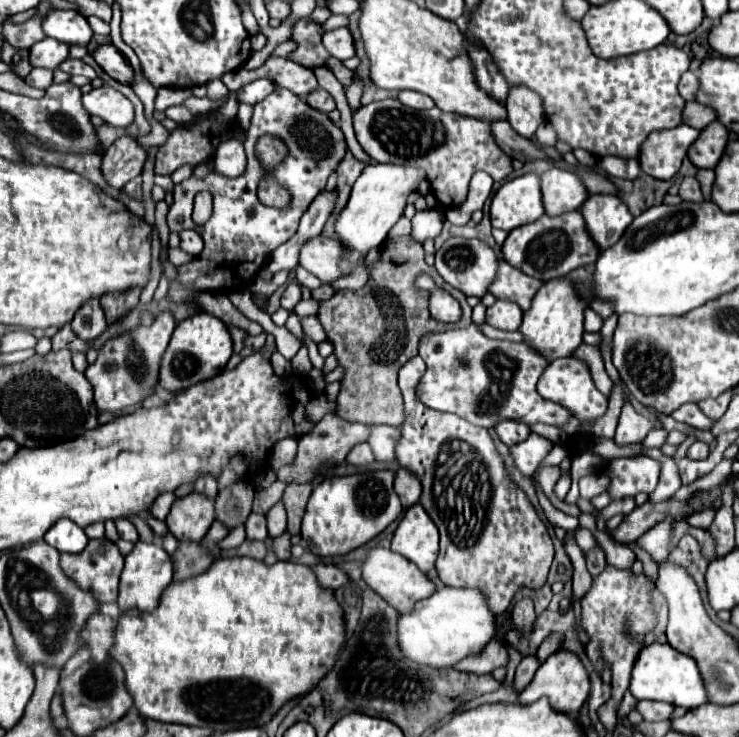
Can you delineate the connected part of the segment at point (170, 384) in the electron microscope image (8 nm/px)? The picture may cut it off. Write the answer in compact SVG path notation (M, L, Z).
M197 312L177 324L171 342L163 354L159 384L171 392L185 390L197 382L217 376L233 354L233 340L223 320L207 312Z

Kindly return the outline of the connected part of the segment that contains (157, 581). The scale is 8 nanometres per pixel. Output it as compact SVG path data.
M139 540L131 550L131 554L125 556L125 568L121 574L119 598L117 598L119 610L129 610L129 608L137 608L143 612L155 610L159 602L159 594L165 590L165 586L171 580L173 580L173 566L169 554L159 544L147 544Z

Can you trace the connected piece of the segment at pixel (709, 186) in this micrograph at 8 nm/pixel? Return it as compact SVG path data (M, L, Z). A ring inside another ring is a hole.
M699 170L697 172L697 180L701 184L703 196L705 200L711 200L711 190L713 190L713 182L715 182L715 172L713 170Z

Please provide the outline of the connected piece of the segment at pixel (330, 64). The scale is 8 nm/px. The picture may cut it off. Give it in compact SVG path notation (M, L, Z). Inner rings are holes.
M329 58L327 62L325 62L325 66L343 82L343 86L347 88L347 84L349 84L349 80L351 80L351 70L347 70L339 60L335 60L335 58Z

